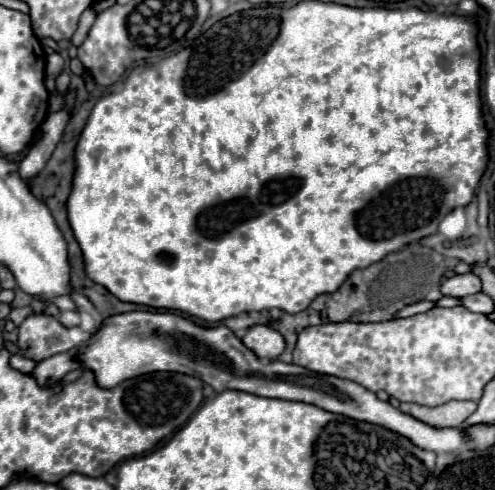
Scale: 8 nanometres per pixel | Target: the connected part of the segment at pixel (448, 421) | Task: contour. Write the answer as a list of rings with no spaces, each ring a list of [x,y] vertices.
[[[451,400],[441,406],[421,406],[421,404],[401,404],[399,406],[401,412],[405,412],[421,422],[427,422],[431,426],[439,426],[439,428],[461,426],[475,412],[475,408],[477,408],[477,404],[471,400],[465,400],[465,402]]]

